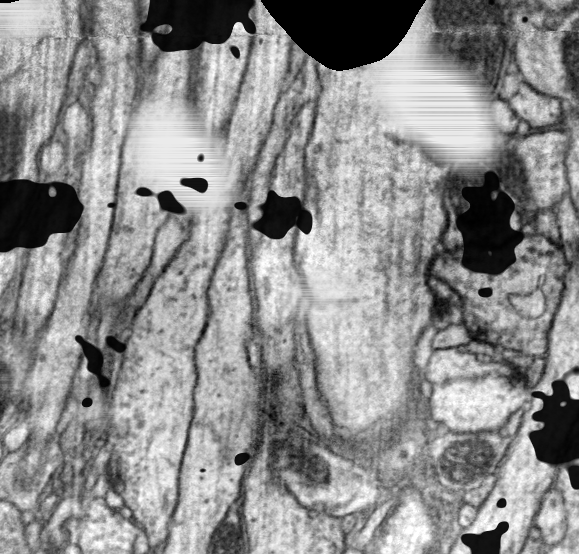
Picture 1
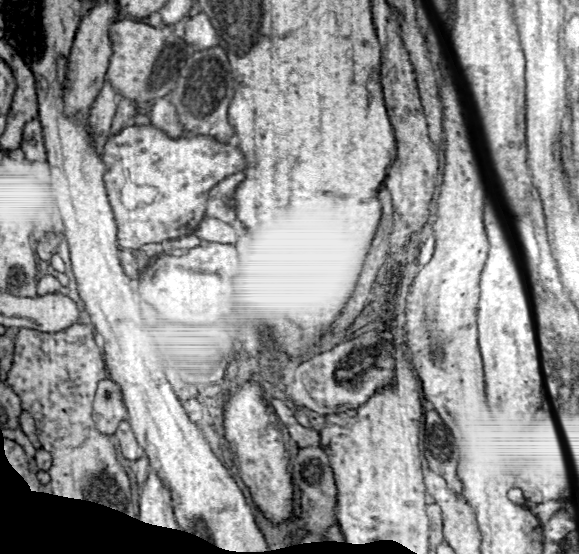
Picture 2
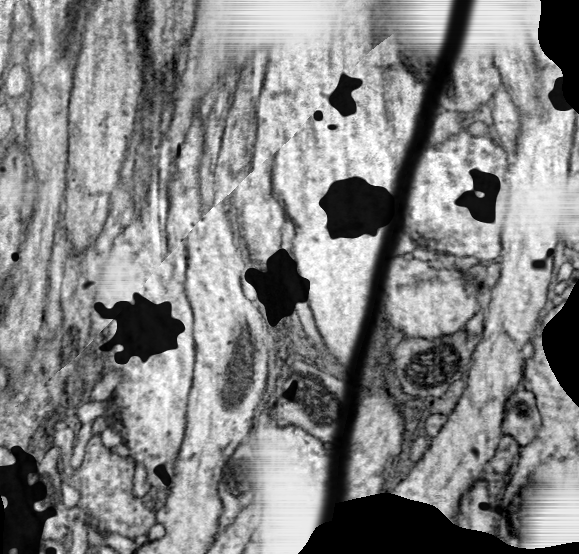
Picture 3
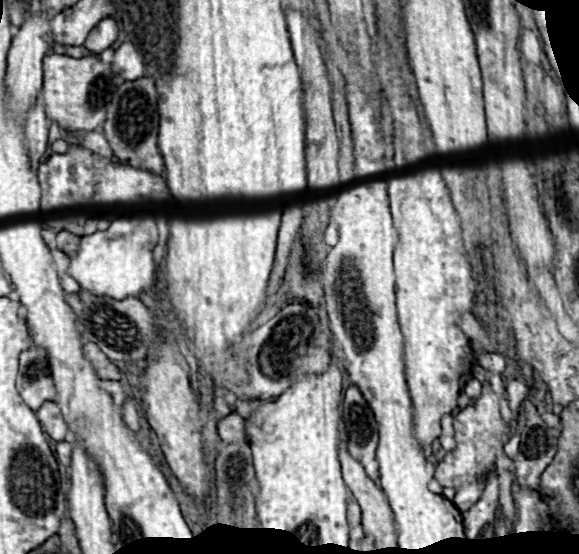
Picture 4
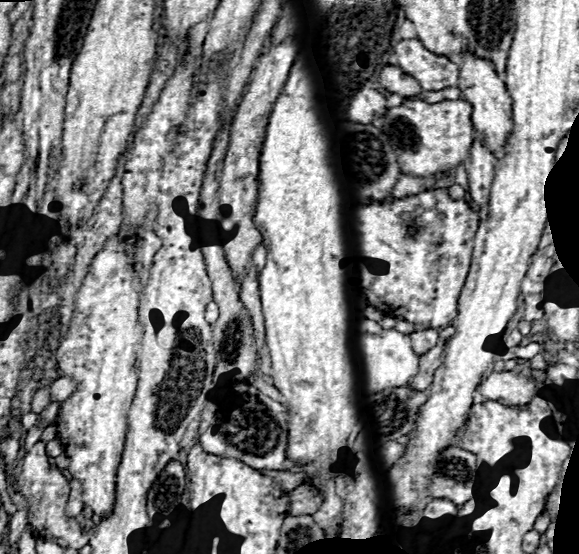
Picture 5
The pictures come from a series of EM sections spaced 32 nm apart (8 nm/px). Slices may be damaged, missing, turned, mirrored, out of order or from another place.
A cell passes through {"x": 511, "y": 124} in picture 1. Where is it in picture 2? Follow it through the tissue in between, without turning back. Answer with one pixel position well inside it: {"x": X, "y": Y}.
{"x": 173, "y": 11}

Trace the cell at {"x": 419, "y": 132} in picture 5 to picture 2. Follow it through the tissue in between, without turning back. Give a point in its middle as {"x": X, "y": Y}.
{"x": 144, "y": 61}

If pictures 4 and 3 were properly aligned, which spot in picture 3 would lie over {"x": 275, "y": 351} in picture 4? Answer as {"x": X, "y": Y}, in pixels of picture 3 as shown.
{"x": 321, "y": 402}

